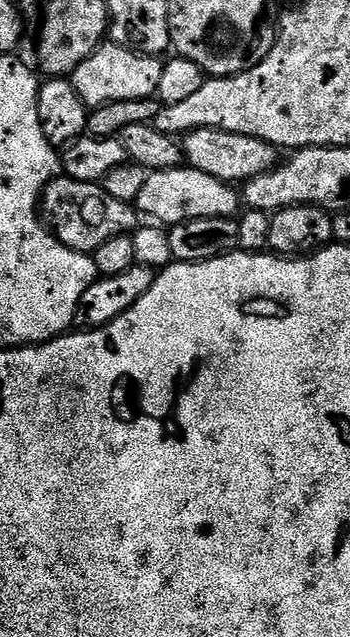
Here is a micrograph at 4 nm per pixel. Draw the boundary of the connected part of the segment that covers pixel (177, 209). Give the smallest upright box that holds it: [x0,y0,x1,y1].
[136,167,240,227]

